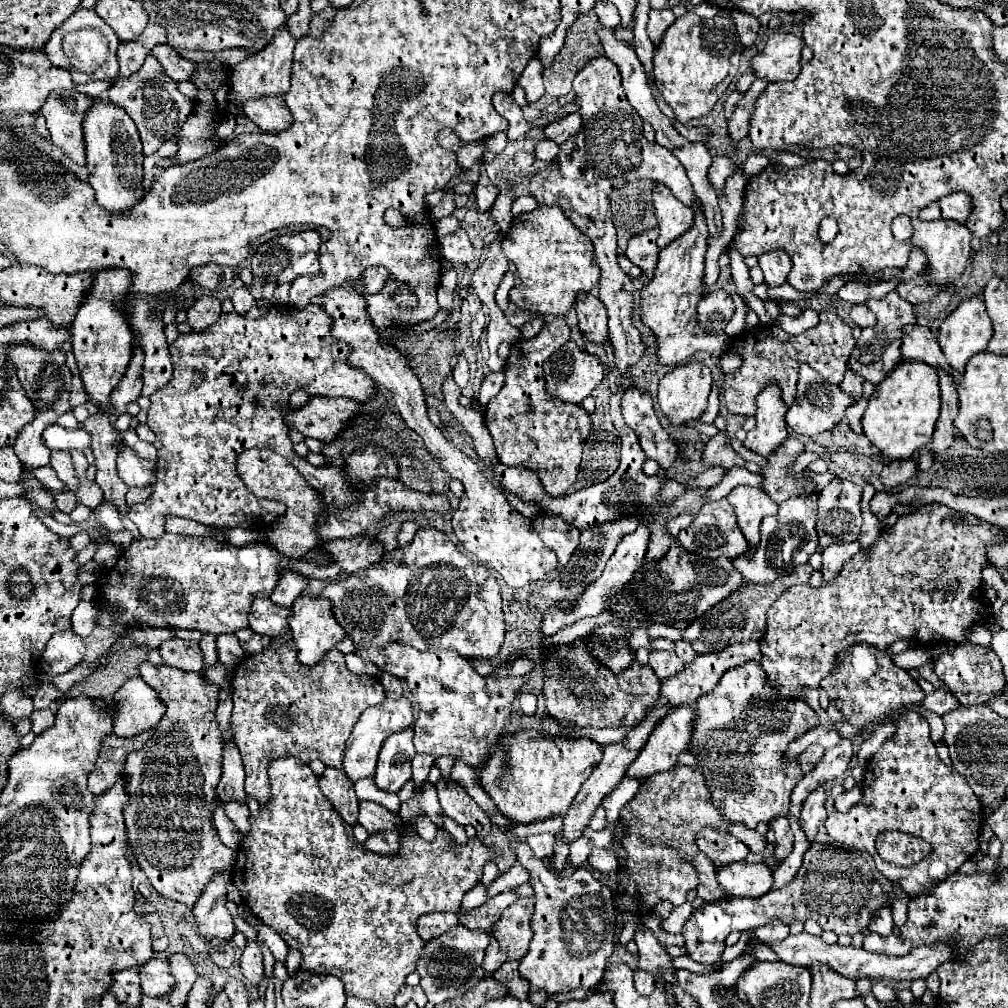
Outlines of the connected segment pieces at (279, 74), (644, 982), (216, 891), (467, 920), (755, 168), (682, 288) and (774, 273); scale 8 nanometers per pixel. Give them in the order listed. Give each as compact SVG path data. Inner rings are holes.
M283 24L281 28L277 28L273 40L269 46L265 46L261 52L249 56L249 60L237 64L233 70L229 70L229 84L233 86L233 90L241 96L241 98L257 98L261 94L269 94L269 96L279 96L285 94L289 90L289 78L291 78L291 64L293 64L293 48L295 42L289 26Z
M635 970L635 988L639 994L653 994L655 990L655 978L649 972L643 970Z
M215 872L193 906L195 918L199 922L199 932L209 942L215 944L215 950L223 950L223 944L235 932L233 918L225 906L229 882L231 882L231 872Z
M501 892L501 894L497 894L495 898L489 898L483 906L479 906L479 908L473 908L473 910L463 910L463 914L459 916L459 920L463 920L463 924L467 926L467 928L481 928L481 930L487 930L489 932L489 928L499 920L499 916L501 916L501 912L509 906L509 904L513 904L513 900L517 900L517 896L515 896L515 892Z
M747 158L747 162L743 164L743 172L749 178L749 176L755 176L757 172L761 172L767 164L769 164L767 158Z
M699 204L691 206L695 212L695 220L689 228L689 232L681 234L673 244L667 244L659 254L659 264L655 268L653 280L647 282L647 286L641 288L641 312L643 322L655 332L657 344L659 344L659 362L667 366L679 366L689 360L699 350L711 352L711 354L723 354L729 350L729 344L733 338L727 334L707 334L697 326L695 308L701 300L701 294L705 290L705 252L707 252L707 228L705 228L705 216Z
M771 250L759 256L759 268L763 270L765 282L769 286L779 286L787 282L789 274L789 254L783 250Z

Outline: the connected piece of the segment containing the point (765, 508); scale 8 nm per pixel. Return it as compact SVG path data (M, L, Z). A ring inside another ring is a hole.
M737 486L729 492L727 500L733 504L741 532L745 534L749 546L759 544L759 524L765 516L777 514L777 502L771 500L763 488Z

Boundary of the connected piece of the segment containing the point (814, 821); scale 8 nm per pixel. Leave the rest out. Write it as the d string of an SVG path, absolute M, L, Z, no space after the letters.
M819 786L809 794L809 798L803 804L801 810L801 828L807 832L807 838L813 840L817 834L817 828L825 824L827 820L827 808L825 808L825 788Z

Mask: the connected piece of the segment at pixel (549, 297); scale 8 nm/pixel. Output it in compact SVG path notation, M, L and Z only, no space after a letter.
M545 206L515 216L503 240L503 252L507 260L515 264L521 278L519 288L515 286L509 296L519 308L533 314L565 314L579 292L589 292L599 285L600 269L589 236L585 236L557 206Z

